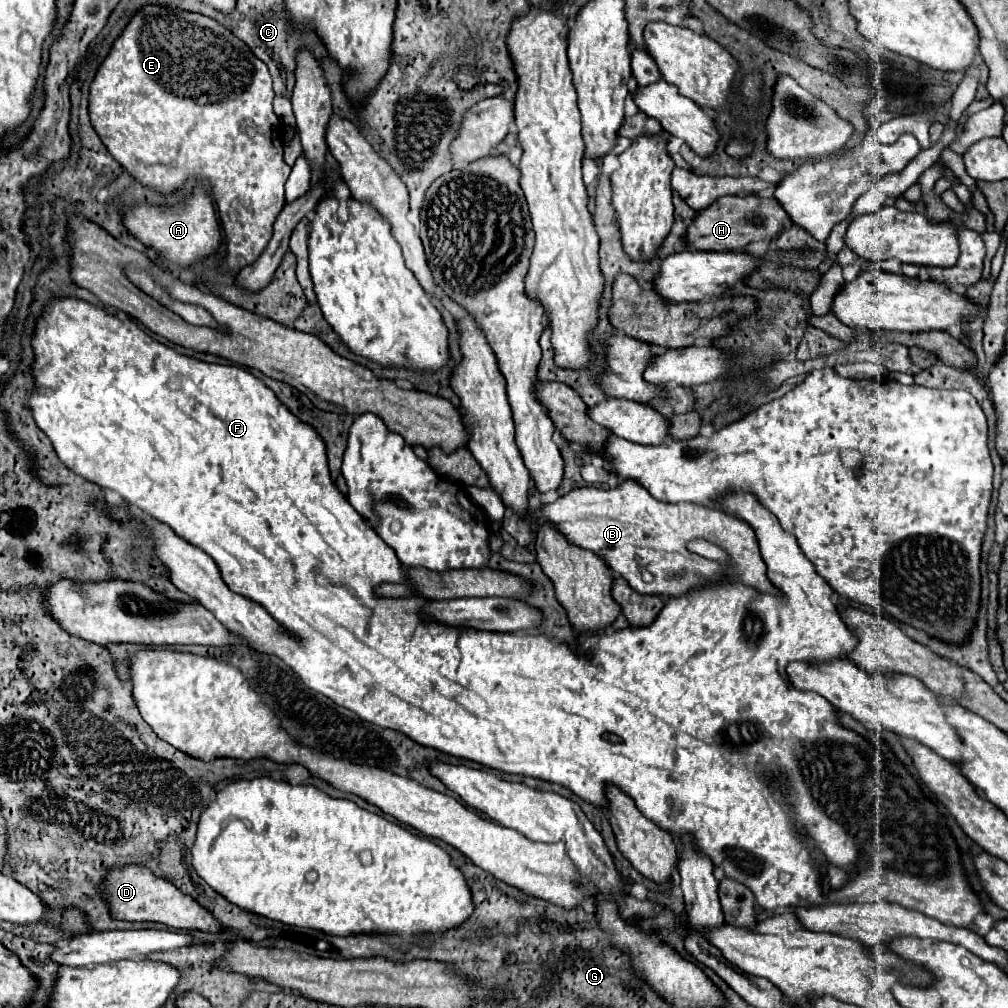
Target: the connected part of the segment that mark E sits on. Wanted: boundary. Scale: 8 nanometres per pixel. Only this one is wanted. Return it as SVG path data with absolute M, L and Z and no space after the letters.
M144 4L98 66L90 84L88 114L108 152L144 186L172 192L188 178L206 176L228 240L224 268L238 272L262 254L272 238L272 224L286 204L284 184L290 168L282 160L282 120L274 114L272 100L268 66L226 26L198 12Z

